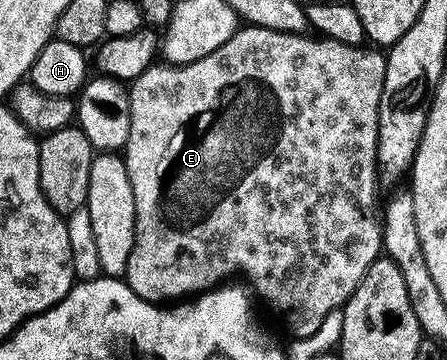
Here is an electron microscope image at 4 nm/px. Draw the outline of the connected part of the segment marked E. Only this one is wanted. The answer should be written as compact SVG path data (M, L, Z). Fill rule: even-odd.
M246 26L246 27L243 27L243 28L242 28L242 29L241 29L241 30L239 30L239 32L238 32L238 33L237 33L237 34L236 34L236 35L234 35L234 36L233 36L233 38L231 38L231 40L230 40L230 41L228 41L228 43L226 43L226 44L225 44L225 45L224 45L224 46L220 46L220 50L216 50L216 54L212 54L212 55L211 55L211 56L209 56L209 57L208 57L208 58L204 58L204 59L203 59L203 60L201 60L201 61L200 61L200 62L196 62L196 63L195 63L195 64L188 64L188 65L185 65L185 66L155 66L155 67L152 67L152 68L150 68L150 69L149 69L149 70L148 70L148 71L146 71L146 73L144 73L144 74L143 74L143 75L142 75L142 77L140 77L140 78L139 78L139 79L138 79L138 80L136 80L136 81L133 81L133 83L131 83L131 84L130 84L130 85L129 85L129 88L128 88L128 91L129 91L129 93L130 93L130 105L131 105L131 106L132 106L132 134L131 134L131 135L130 135L130 137L129 137L129 138L128 138L128 142L127 142L127 143L126 143L126 147L125 147L125 149L124 149L124 159L125 159L125 162L126 162L126 169L127 169L127 170L128 170L128 174L129 174L129 175L130 175L130 181L131 181L131 182L132 182L132 190L133 190L133 191L134 191L134 193L135 193L135 194L136 194L136 242L135 242L135 243L134 243L134 245L133 245L133 246L132 246L132 258L128 258L128 270L127 270L127 271L126 271L126 274L125 274L125 277L124 277L124 280L125 280L125 283L127 283L127 284L129 284L129 286L130 286L130 289L131 289L131 290L133 290L133 292L135 292L135 294L136 294L136 295L138 295L138 296L139 296L139 297L140 297L140 298L144 298L144 299L145 299L145 300L149 300L149 301L151 301L151 302L178 302L178 301L181 301L181 300L182 300L182 299L183 299L183 298L194 298L194 297L197 297L197 296L198 296L198 295L199 295L199 294L205 294L205 293L207 293L207 292L213 292L213 291L214 291L214 289L215 289L215 288L217 288L217 287L219 287L219 286L222 286L222 285L225 285L225 284L226 284L226 283L227 283L227 282L230 282L230 281L233 281L233 280L230 280L230 279L232 279L232 278L233 278L233 276L247 276L247 278L248 278L248 279L250 279L250 284L251 284L251 285L250 285L250 284L249 284L249 287L250 287L250 288L251 288L251 289L252 289L252 292L253 292L253 295L254 295L254 296L255 296L255 297L257 297L257 299L258 299L258 296L259 296L259 298L260 298L260 299L262 299L262 300L263 300L263 302L264 302L264 303L266 303L266 304L267 304L267 306L268 306L268 307L270 307L270 308L271 308L271 310L272 310L272 311L274 311L274 312L275 312L275 314L276 314L276 315L278 315L278 316L279 316L279 318L280 318L280 319L282 319L282 320L283 320L283 322L284 322L284 323L286 323L286 328L287 328L287 330L288 330L288 331L290 331L290 332L291 332L291 334L292 334L292 336L291 336L291 337L293 337L293 339L294 339L294 340L295 340L295 341L297 341L297 340L304 340L304 339L310 339L310 338L312 338L312 337L313 337L313 336L314 336L314 335L316 335L316 334L317 334L317 331L318 331L318 330L320 330L320 326L323 326L323 324L324 324L324 320L325 320L325 318L327 318L327 316L328 316L328 314L331 314L331 313L332 313L332 312L333 312L333 311L336 311L336 310L338 310L338 309L345 309L345 307L346 307L346 303L348 303L348 301L349 301L349 300L350 300L350 299L351 299L351 298L352 298L352 294L356 294L356 290L357 290L357 289L358 289L358 287L359 287L359 286L360 286L360 282L364 282L364 278L365 278L365 277L366 277L366 275L367 275L367 274L368 274L368 270L369 270L369 269L370 269L370 268L371 268L371 266L372 266L372 265L374 265L374 264L375 264L375 262L377 262L377 261L378 261L378 259L380 259L380 257L381 257L381 256L382 256L382 255L383 255L383 252L384 252L384 249L383 249L383 221L382 221L382 220L381 220L381 219L380 219L380 204L379 204L379 208L378 208L378 192L379 192L379 193L380 193L380 181L379 181L379 178L378 178L378 135L379 135L379 134L380 134L380 98L381 98L381 97L382 97L382 95L383 95L383 94L384 94L384 74L385 74L385 73L386 73L386 56L385 56L385 55L383 55L383 53L382 53L382 52L381 52L381 51L378 51L378 50L371 50L371 51L372 51L372 52L369 52L369 50L368 50L368 49L370 49L370 48L369 48L369 47L366 47L366 46L363 46L363 47L361 47L361 48L353 48L353 47L352 47L352 46L348 46L348 45L347 45L347 44L341 44L341 43L340 43L340 42L336 42L336 41L335 41L335 40L327 40L327 39L325 39L325 38L315 38L315 37L314 37L314 36L313 36L313 35L310 35L310 34L303 34L303 35L298 35L298 34L296 34L296 33L277 33L277 32L276 32L276 30L268 30L268 29L262 29L262 28L257 28L257 27L253 27L253 26ZM332 126L336 126L336 128L338 128L338 126L342 126L342 128L344 128L344 132L346 132L346 134L338 134L338 130L336 130L336 134L334 134L334 132L332 132ZM330 134L334 134L334 142L318 142L318 140L322 140L322 136L326 136L326 140L328 140L328 138L330 138ZM278 142L282 142L282 144L316 144L316 146L314 146L314 150L312 150L312 156L314 156L314 154L316 154L316 162L312 162L312 164L308 164L308 162L306 162L306 158L298 158L298 162L296 162L296 168L298 168L298 170L290 170L290 172L296 172L296 174L254 174L254 164L258 164L258 160L260 160L260 166L264 166L264 162L262 162L262 160L264 160L264 158L266 158L266 156L268 156L268 152L270 152L270 150L272 150L272 152L274 152L274 150L276 150L276 148L286 148L286 146L282 146L282 144L280 144L280 146L278 146ZM306 166L314 166L314 170L312 170L312 174L304 174L304 172L306 172L306 170L304 170L304 168L306 168Z

